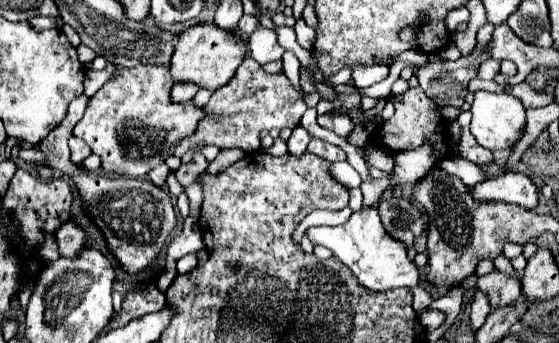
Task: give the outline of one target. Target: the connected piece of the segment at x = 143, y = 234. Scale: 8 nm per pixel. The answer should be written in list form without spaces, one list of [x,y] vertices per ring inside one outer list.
[[[87,95],[75,97],[69,103],[67,117],[43,139],[41,149],[45,153],[45,165],[69,173],[75,179],[75,185],[81,191],[89,217],[99,225],[99,229],[107,237],[107,245],[117,257],[117,261],[121,263],[121,267],[127,273],[141,273],[149,269],[149,265],[153,265],[153,261],[159,257],[159,253],[165,249],[165,243],[169,243],[173,231],[177,229],[173,203],[169,193],[165,193],[161,187],[153,185],[147,179],[123,179],[123,177],[109,179],[107,175],[87,173],[81,167],[71,165],[67,139],[73,135],[73,127],[83,117],[87,101],[89,101]]]

